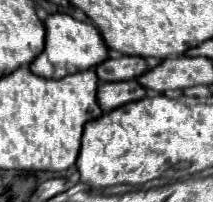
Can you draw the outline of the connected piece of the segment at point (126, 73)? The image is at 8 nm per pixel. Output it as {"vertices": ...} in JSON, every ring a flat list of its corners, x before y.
{"vertices":[[114,57,96,67,100,81,130,81,148,71,148,63,142,57]]}

